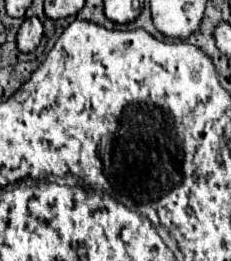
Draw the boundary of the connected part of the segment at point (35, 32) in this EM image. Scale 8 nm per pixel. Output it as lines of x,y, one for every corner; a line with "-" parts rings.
30,16
22,22
18,36
16,36
16,44
20,52
34,52
42,40
44,34
44,26
36,16

